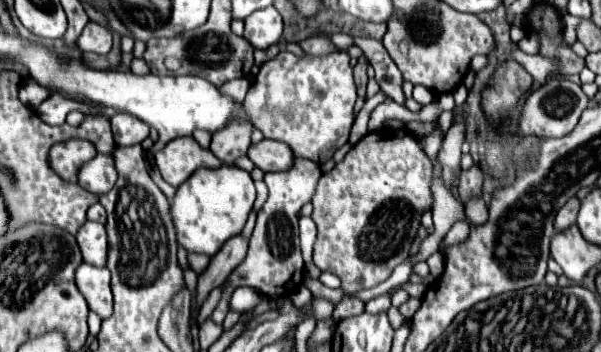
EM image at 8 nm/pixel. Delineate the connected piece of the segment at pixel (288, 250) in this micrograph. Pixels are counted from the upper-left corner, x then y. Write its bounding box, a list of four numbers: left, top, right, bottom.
[212,159,322,325]

